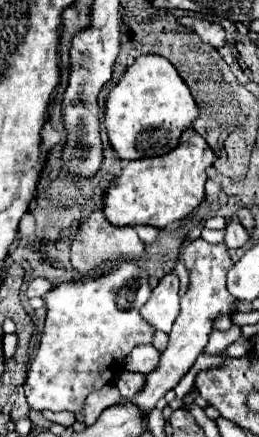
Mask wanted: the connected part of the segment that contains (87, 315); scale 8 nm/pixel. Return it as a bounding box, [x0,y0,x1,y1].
[24,261,156,421]

